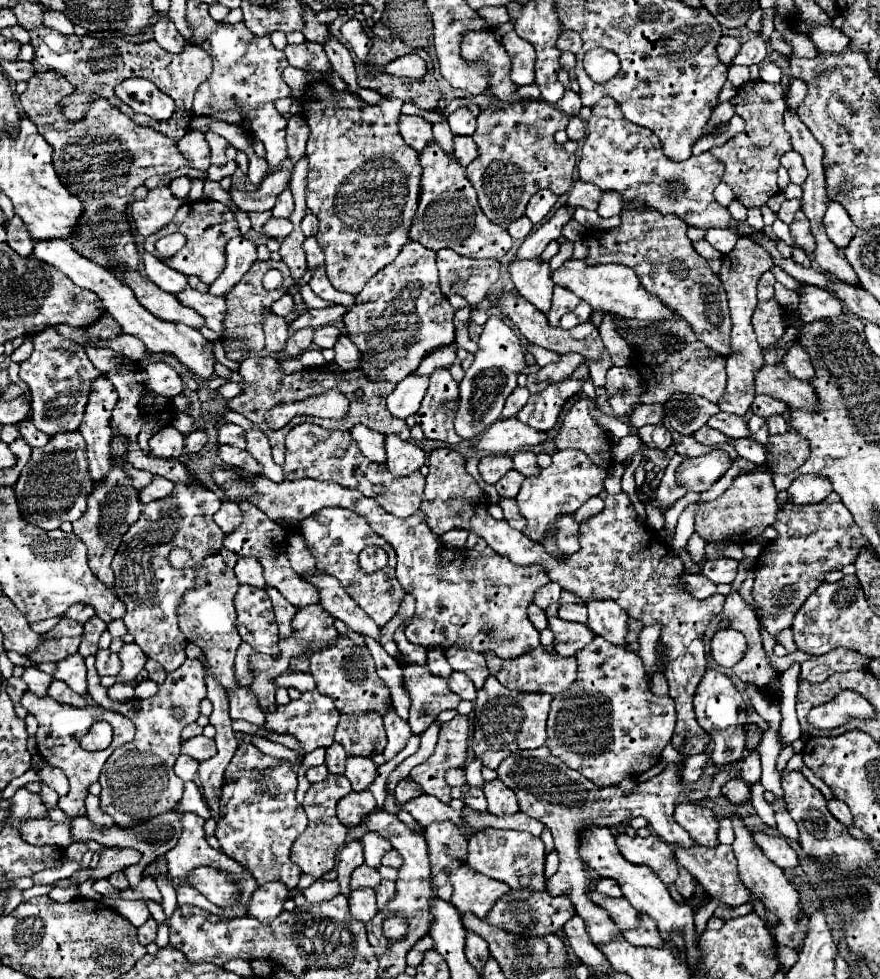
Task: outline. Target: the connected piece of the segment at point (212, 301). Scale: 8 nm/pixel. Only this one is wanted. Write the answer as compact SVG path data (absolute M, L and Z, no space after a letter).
M187 285L183 293L175 295L183 305L195 309L209 329L213 329L217 335L223 333L223 317L225 317L225 299L223 297L211 297L209 293L199 293Z

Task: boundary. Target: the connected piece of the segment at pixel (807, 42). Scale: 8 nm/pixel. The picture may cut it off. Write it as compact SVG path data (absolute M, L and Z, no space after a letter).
M775 17L775 29L781 31L787 37L787 41L793 45L793 55L791 57L815 57L819 53L815 43L809 39L809 35L793 33L781 17Z

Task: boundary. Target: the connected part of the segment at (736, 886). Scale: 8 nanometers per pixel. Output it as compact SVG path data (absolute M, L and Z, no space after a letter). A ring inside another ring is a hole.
M695 845L695 849L675 847L675 855L677 855L677 861L707 889L709 897L719 899L727 907L739 907L743 903L751 901L751 891L743 885L743 881L739 881L737 859L733 855L733 847L731 845L719 845L715 849L701 847L701 845Z

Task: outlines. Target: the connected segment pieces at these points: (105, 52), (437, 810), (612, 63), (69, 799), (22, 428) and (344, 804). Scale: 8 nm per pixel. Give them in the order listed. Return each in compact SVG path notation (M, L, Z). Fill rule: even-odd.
M19 1L13 7L13 13L17 15L19 25L25 27L31 35L29 43L35 49L35 61L33 61L35 71L57 71L75 87L75 93L79 93L79 95L95 93L97 97L111 101L111 105L115 105L121 113L125 113L137 125L153 127L155 131L161 131L163 135L167 135L175 141L181 139L189 131L189 121L193 117L193 111L191 111L193 95L195 95L197 87L211 75L211 67L213 67L211 55L207 51L203 51L195 45L187 45L181 55L173 55L173 53L167 53L165 49L161 49L159 45L155 45L155 41L129 43L127 39L119 39L119 37L97 39L91 35L85 35L85 37L61 35L43 25L43 7L33 1ZM129 77L145 77L145 79L155 81L157 89L167 93L177 103L175 117L171 117L169 121L155 121L147 115L133 113L133 109L129 109L125 103L121 103L115 97L113 87L117 87L123 79L129 79Z
M421 795L417 799L411 799L401 809L409 811L421 827L427 827L431 823L443 823L443 821L453 821L455 827L459 827L459 829L465 827L463 811L455 811L447 803L441 803L431 795Z
M595 47L595 49L587 51L585 59L583 59L583 65L585 65L587 75L597 83L605 83L607 79L615 77L617 71L619 71L617 55L613 51L601 49L601 47Z
M25 691L23 697L21 697L21 705L33 713L39 721L39 729L37 729L37 749L39 749L39 755L65 771L65 775L69 777L69 783L71 783L71 789L65 797L59 797L57 801L57 807L67 815L67 817L81 817L85 815L85 797L89 793L89 787L91 783L95 783L99 779L99 773L101 773L101 767L105 765L105 761L109 759L109 755L117 749L117 747L123 747L125 743L133 741L133 735L135 735L135 727L131 725L131 721L127 717L123 717L121 713L113 713L113 711L101 711L101 707L97 705L87 705L87 707L81 707L81 709L75 709L75 707L67 707L67 705L61 705L57 701L53 701L51 697L35 697L31 691ZM97 721L107 721L111 727L113 727L113 743L105 749L105 751L85 751L81 747L81 737L89 731L89 727Z
M29 419L21 421L21 423L17 425L17 429L19 429L21 437L23 437L31 447L43 447L43 445L49 441L49 437L47 437L43 431L35 429L35 425L31 425Z
M353 791L337 803L337 817L345 827L353 829L359 823L363 823L363 817L367 817L367 813L371 813L373 809L375 809L375 799L371 791L363 793Z

